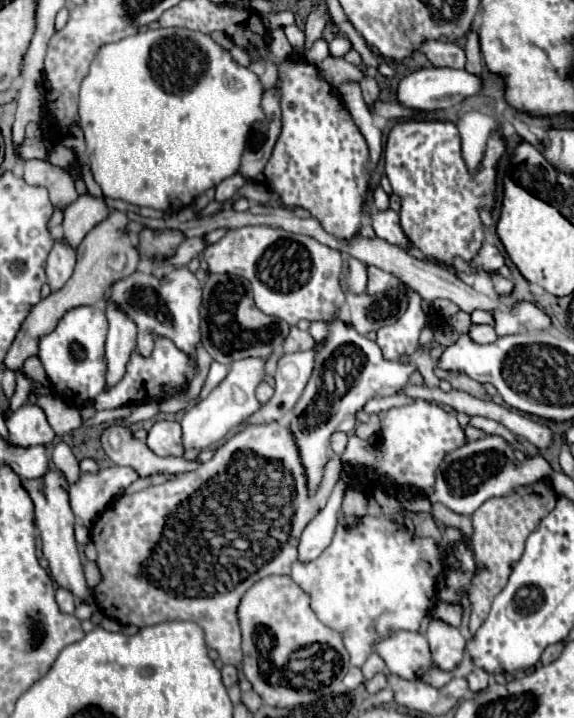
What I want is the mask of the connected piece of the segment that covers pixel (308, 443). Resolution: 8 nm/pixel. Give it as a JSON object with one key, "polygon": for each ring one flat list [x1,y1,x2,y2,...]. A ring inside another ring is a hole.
{"polygon":[[335,319,335,323,315,321,311,323,309,333,317,345,315,367,303,395,293,409,289,431,295,437,301,463,305,467,307,489,313,495,323,479,331,435,335,431,351,433,357,423,357,413,363,411,369,399,389,397,403,391,409,383,411,373,417,371,417,365,383,359,381,349,375,341,359,335,351,325,343,323,341,319]]}

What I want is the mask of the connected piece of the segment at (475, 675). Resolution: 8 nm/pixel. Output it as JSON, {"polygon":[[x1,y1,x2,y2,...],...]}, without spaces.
{"polygon":[[475,667,475,669,467,675,467,681,469,681,469,689,471,689,473,693,479,693,479,691,483,691,483,689,487,687,489,675,487,675,483,669]]}

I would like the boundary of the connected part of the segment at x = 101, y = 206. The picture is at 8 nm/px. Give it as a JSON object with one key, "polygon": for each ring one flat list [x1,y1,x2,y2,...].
{"polygon":[[89,193,83,197,77,197,67,209,63,219,63,241,77,249,83,237,107,217,107,205,103,199,91,197]]}

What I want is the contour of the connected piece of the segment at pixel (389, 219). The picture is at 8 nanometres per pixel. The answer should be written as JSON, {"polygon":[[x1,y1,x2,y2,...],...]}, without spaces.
{"polygon":[[393,209,375,211,375,213,371,213,369,217,371,217,371,227,373,227,373,231,377,233,377,237,381,237,381,239,385,239,387,243,393,243,393,245,397,245,397,247,409,245,407,237,405,237,403,231,401,231,399,215,397,215]]}

